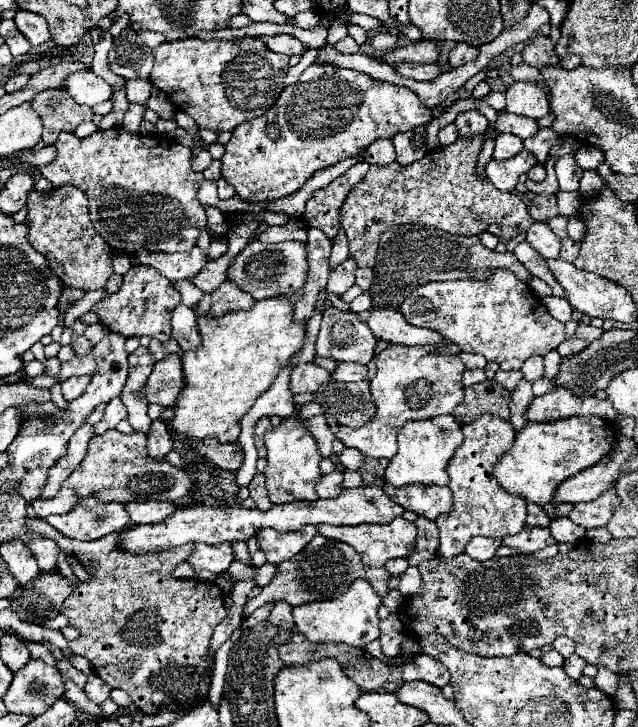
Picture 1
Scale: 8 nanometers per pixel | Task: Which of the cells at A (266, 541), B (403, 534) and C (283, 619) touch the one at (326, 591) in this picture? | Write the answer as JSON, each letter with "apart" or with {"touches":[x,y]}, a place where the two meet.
{"A":{"touches":[299,552]},"B":{"touches":[354,550]},"C":{"touches":[284,601]}}

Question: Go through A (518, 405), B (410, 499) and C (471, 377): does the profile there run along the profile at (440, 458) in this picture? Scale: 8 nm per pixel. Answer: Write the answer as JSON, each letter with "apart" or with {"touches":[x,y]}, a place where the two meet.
{"A":"apart","B":{"touches":[412,483]},"C":"apart"}

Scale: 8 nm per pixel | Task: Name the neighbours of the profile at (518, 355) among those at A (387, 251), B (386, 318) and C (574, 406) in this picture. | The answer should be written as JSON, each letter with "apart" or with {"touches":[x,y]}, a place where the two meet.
{"A":{"touches":[473,278]},"B":{"touches":[420,326]},"C":"apart"}

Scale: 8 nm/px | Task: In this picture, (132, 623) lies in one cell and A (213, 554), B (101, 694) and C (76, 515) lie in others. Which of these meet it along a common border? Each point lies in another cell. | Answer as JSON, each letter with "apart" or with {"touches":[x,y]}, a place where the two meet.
{"A":{"touches":[190,553]},"B":{"touches":[102,679]},"C":{"touches":[75,538]}}

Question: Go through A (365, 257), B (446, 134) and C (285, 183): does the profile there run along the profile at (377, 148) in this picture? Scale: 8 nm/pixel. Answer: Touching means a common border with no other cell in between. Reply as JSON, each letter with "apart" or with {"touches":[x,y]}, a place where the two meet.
{"A":{"touches":[382,164]},"B":"apart","C":{"touches":[377,140]}}

